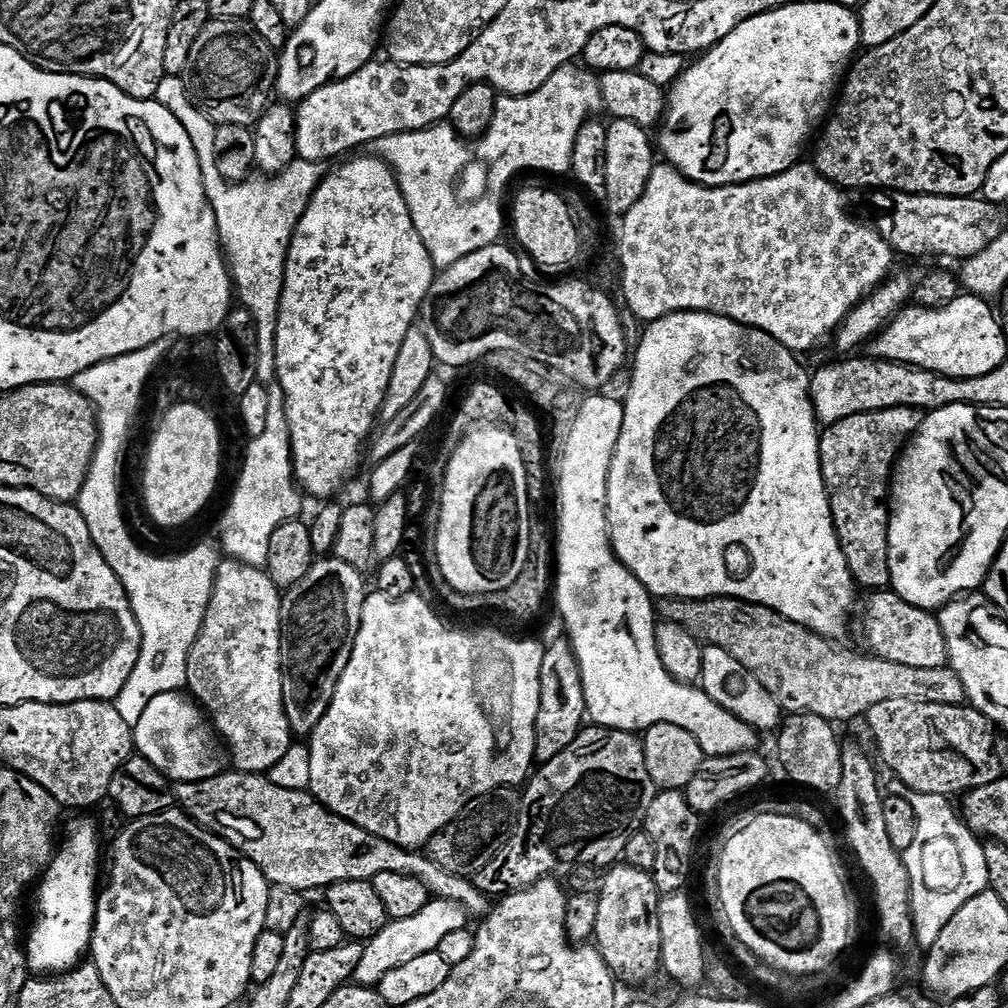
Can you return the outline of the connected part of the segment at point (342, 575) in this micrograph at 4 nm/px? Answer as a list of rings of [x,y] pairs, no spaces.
[[[320,558],[313,563],[312,569],[292,588],[283,593],[280,609],[280,629],[282,630],[282,696],[286,706],[286,718],[290,722],[293,737],[311,737],[313,730],[322,722],[326,710],[330,710],[330,702],[334,698],[334,690],[338,686],[338,678],[342,678],[342,670],[346,670],[346,662],[350,662],[352,643],[356,640],[354,616],[348,613],[348,600],[344,596],[352,596],[356,587],[364,580],[365,573],[354,566],[346,566],[346,562],[335,558]]]

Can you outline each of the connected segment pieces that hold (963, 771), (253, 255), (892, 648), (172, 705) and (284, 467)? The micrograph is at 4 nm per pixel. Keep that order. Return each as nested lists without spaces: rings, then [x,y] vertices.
[[[894,698],[894,702],[878,702],[878,706],[874,706],[866,714],[867,720],[868,732],[872,735],[885,766],[905,784],[908,792],[960,798],[975,788],[990,786],[990,782],[1001,779],[997,733],[992,721],[987,720],[976,708],[938,706],[926,702],[906,702],[906,698]]]
[[[165,75],[165,78],[158,86],[154,99],[162,106],[166,106],[166,110],[170,110],[170,114],[174,114],[174,118],[178,118],[178,122],[182,122],[186,134],[190,134],[190,142],[194,142],[194,150],[198,154],[198,162],[204,175],[204,189],[208,195],[210,206],[214,210],[216,233],[220,236],[220,246],[239,303],[241,300],[244,303],[241,305],[254,318],[256,333],[261,338],[275,337],[276,319],[280,313],[280,299],[284,289],[284,267],[288,261],[292,236],[296,233],[298,222],[302,218],[304,211],[307,210],[312,195],[316,192],[316,187],[326,175],[325,169],[321,165],[311,164],[308,160],[297,158],[277,176],[267,177],[263,174],[252,174],[247,179],[236,183],[224,180],[222,174],[216,172],[215,168],[214,138],[217,125],[208,121],[199,112],[201,109],[191,100],[184,78]]]
[[[876,590],[871,593],[868,605],[864,608],[864,640],[869,644],[871,655],[886,662],[899,662],[902,666],[915,666],[926,670],[938,670],[949,667],[946,638],[942,634],[939,619],[925,608],[910,606],[897,592]]]
[[[180,692],[158,694],[158,698],[146,706],[142,718],[138,718],[134,725],[134,748],[176,784],[202,782],[206,778],[219,776],[226,768],[222,741],[204,709]]]
[[[275,382],[266,386],[267,410],[262,434],[249,439],[238,484],[228,508],[220,520],[221,551],[229,559],[265,569],[270,552],[270,536],[280,525],[297,519],[302,513],[303,495],[292,470],[292,444],[286,422],[285,391]]]

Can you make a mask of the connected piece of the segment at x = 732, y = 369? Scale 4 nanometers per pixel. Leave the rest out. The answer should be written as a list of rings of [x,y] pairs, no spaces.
[[[675,312],[669,316],[662,317],[661,320],[651,321],[647,325],[644,337],[640,340],[640,345],[635,345],[634,359],[632,364],[632,381],[628,384],[628,397],[623,397],[624,417],[622,418],[622,434],[618,434],[618,446],[612,455],[612,465],[608,471],[608,532],[612,536],[612,548],[625,566],[632,571],[634,578],[642,582],[642,586],[654,598],[660,600],[713,600],[716,596],[729,596],[735,600],[744,600],[747,604],[761,604],[786,618],[790,622],[798,622],[802,627],[808,628],[814,634],[825,636],[827,640],[840,642],[848,632],[848,623],[852,620],[852,607],[856,604],[856,592],[858,585],[855,578],[850,574],[850,566],[846,566],[846,554],[842,554],[842,546],[838,542],[836,527],[832,521],[832,507],[828,501],[828,487],[822,478],[822,466],[820,465],[820,438],[821,429],[818,427],[816,411],[812,405],[812,398],[808,395],[808,385],[810,383],[809,369],[804,369],[799,364],[797,353],[790,351],[782,342],[770,338],[757,328],[747,328],[744,324],[734,322],[725,316],[716,316],[713,312]]]

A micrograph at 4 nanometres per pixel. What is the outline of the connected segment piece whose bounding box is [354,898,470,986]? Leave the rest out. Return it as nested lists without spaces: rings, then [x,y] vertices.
[[[429,899],[427,906],[418,910],[414,918],[391,921],[373,940],[364,944],[362,962],[358,962],[358,970],[354,977],[355,983],[369,986],[379,985],[380,979],[390,974],[390,970],[398,966],[406,966],[406,962],[414,962],[414,958],[422,958],[422,954],[437,951],[442,938],[455,931],[467,929],[469,924],[470,917],[462,906],[449,900]]]

